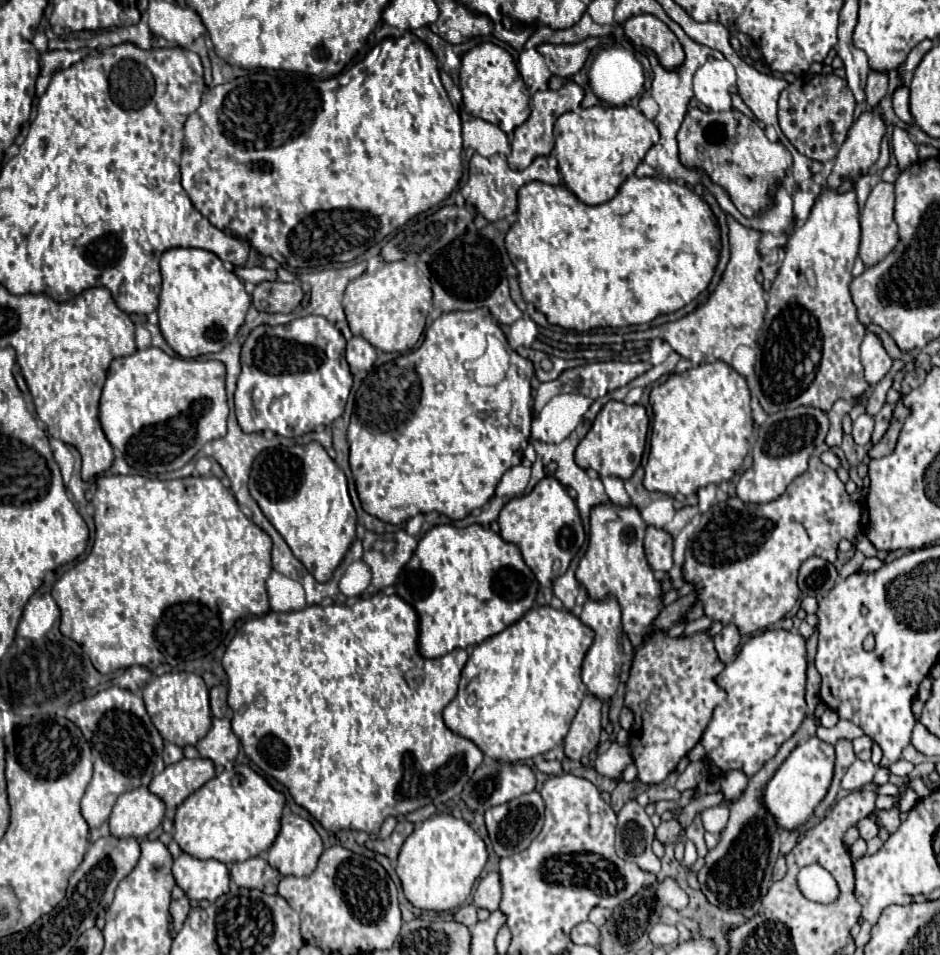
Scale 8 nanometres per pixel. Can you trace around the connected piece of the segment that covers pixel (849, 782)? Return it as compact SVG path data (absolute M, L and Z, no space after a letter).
M856 759L848 767L846 775L842 777L842 789L846 789L846 791L862 789L864 785L872 783L874 773L876 773L876 765L872 761L860 761L860 759Z

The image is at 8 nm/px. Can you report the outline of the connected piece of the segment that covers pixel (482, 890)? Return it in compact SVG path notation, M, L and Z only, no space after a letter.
M492 871L478 883L474 891L474 905L476 909L486 909L492 913L492 911L498 911L500 899L502 899L500 879L498 879L498 873Z

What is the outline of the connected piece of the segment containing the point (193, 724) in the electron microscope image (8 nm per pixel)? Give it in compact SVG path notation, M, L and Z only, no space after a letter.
M182 671L152 677L144 687L144 705L164 741L170 741L178 747L196 745L210 731L212 713L208 701L208 687L196 673Z

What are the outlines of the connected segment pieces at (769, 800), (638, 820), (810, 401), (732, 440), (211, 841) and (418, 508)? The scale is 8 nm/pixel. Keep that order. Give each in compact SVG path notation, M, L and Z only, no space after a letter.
M810 737L808 741L796 745L796 749L772 775L772 779L764 785L760 803L774 817L780 829L794 831L814 815L816 805L824 799L830 787L832 771L834 771L834 747L818 737Z
M628 801L618 813L616 827L616 853L624 861L636 863L646 873L660 871L660 859L652 853L654 827L644 807L636 801Z
M844 183L838 191L832 191L832 189L826 189L814 203L812 207L812 213L808 217L808 221L800 227L800 229L794 229L794 233L788 237L788 243L786 243L786 257L780 265L780 271L778 271L778 277L776 281L772 283L770 287L770 297L768 297L768 313L764 317L764 323L762 323L762 329L758 333L758 347L762 351L758 363L756 363L756 375L760 379L760 405L762 409L772 415L772 413L778 413L778 411L786 411L786 409L796 409L800 405L806 405L806 407L816 407L816 409L822 409L824 413L828 413L834 405L834 401L838 399L844 399L848 403L852 403L856 397L860 397L870 385L866 385L866 379L864 379L864 373L862 373L862 363L860 363L860 343L866 335L866 327L858 321L858 315L856 315L856 305L850 297L850 281L854 279L852 277L852 267L854 267L854 259L858 255L858 243L860 243L860 223L858 223L858 205L856 205L856 191L854 191L854 183Z
M714 361L714 363L702 363L698 367L692 367L684 373L676 373L676 375L670 375L664 383L660 383L658 387L654 387L650 391L650 405L652 405L653 419L651 424L651 436L650 436L650 455L648 455L648 463L646 463L646 475L644 475L644 487L648 491L658 491L658 493L666 493L666 495L676 495L676 493L682 493L682 495L690 495L690 493L696 493L698 489L706 487L706 485L720 485L722 481L730 481L732 475L740 469L744 457L748 455L750 451L750 445L748 445L748 437L752 433L752 415L750 415L750 389L746 389L746 379L742 375L738 375L730 365L726 365L724 361Z
M234 765L202 785L176 809L174 839L184 853L198 859L216 859L226 865L246 861L266 853L278 837L284 803L284 793L270 787L262 775L248 765Z
M484 309L444 313L440 319L436 319L426 329L424 343L418 349L414 349L414 351L406 353L406 355L400 355L394 361L388 361L388 363L368 371L366 379L362 381L360 389L356 391L356 409L352 413L352 421L350 421L350 427L348 427L350 469L352 469L352 477L356 481L356 489L358 489L358 497L360 497L362 509L366 513L378 517L380 521L392 523L392 525L400 525L400 523L408 521L410 517L414 517L418 513L430 513L430 511L444 513L450 519L464 519L472 509L484 507L494 497L498 481L502 479L502 475L510 467L516 467L516 465L522 463L522 455L524 455L524 449L528 447L528 439L530 439L530 421L532 421L532 385L530 385L530 381L534 377L534 365L532 365L530 359L524 359L516 351L510 349L510 369L506 371L504 381L498 383L496 387L482 387L482 385L478 385L472 379L472 375L464 369L464 361L476 359L476 357L480 357L484 353L484 349L486 349L486 335L494 335L498 339L506 339L506 335L502 333L500 325L496 325L494 319L490 317L488 309L486 309L486 327L484 327Z

